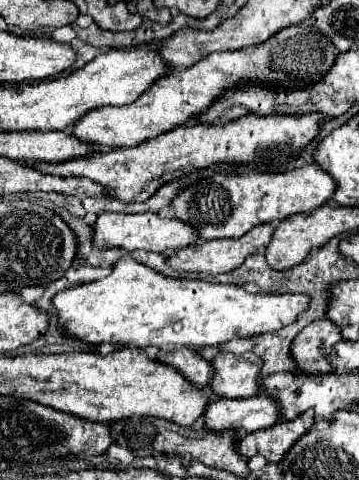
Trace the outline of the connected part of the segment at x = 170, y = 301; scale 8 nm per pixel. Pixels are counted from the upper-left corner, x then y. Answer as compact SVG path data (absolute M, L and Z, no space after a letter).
M130 257L118 259L112 267L112 273L100 281L74 285L70 289L60 291L52 297L52 305L58 315L58 329L74 339L80 339L90 345L100 343L118 343L122 347L150 347L156 345L164 351L174 347L204 347L204 345L220 345L232 341L236 337L254 337L270 331L278 331L290 325L302 311L308 307L308 295L262 295L248 293L238 285L214 285L206 281L192 279L172 279L164 277L158 271L136 263Z

